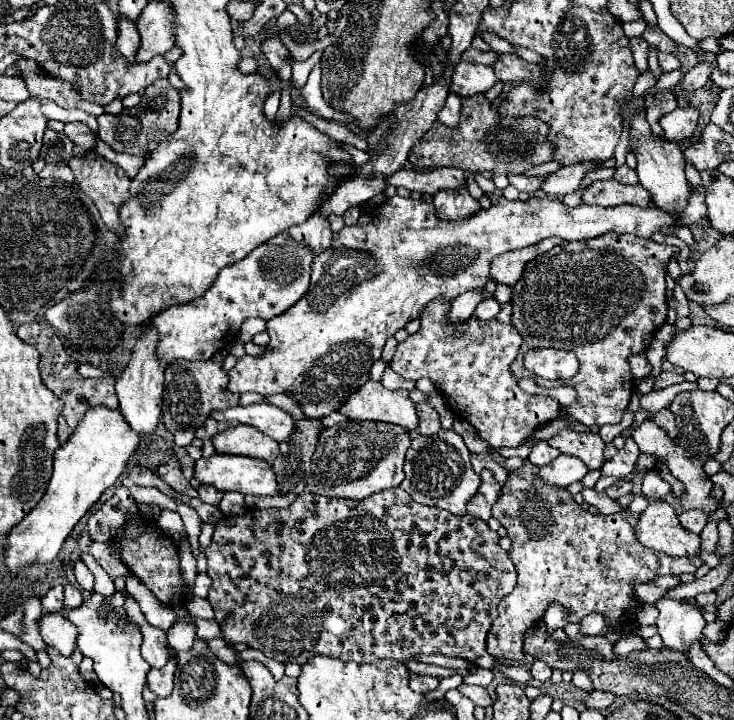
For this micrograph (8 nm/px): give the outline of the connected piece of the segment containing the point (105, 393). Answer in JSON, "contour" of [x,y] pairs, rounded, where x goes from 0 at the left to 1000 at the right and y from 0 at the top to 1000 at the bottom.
{"contour":[[[34,447],[23,456],[23,467],[31,475],[50,483],[50,489],[53,489],[53,514],[56,514],[56,522],[59,522],[59,533],[67,542],[72,542],[89,558],[89,567],[83,569],[80,592],[78,592],[78,606],[80,606],[83,617],[89,617],[94,611],[94,606],[99,603],[99,594],[105,592],[105,586],[116,578],[116,572],[124,564],[162,567],[159,547],[157,547],[157,539],[154,539],[157,525],[154,522],[146,522],[146,525],[113,525],[113,522],[108,522],[105,503],[99,503],[91,494],[91,489],[83,483],[83,472],[75,464],[69,450],[64,450],[64,447]]]}

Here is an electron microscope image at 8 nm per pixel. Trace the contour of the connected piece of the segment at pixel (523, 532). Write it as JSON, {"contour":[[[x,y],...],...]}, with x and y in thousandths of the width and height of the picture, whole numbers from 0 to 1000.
{"contour":[[[715,642],[715,647],[693,656],[691,669],[683,678],[683,689],[677,692],[677,700],[672,700],[672,719],[683,725],[685,733],[691,733],[691,744],[699,753],[699,767],[693,769],[702,789],[704,789],[704,814],[702,819],[688,828],[680,839],[680,856],[672,864],[666,881],[663,881],[663,906],[674,917],[710,917],[713,914],[713,883],[721,869],[729,869],[740,861],[748,839],[762,839],[772,847],[772,864],[792,864],[800,853],[822,853],[827,869],[832,875],[849,878],[851,869],[865,867],[865,839],[871,839],[862,814],[865,811],[879,811],[887,808],[898,800],[914,797],[914,800],[928,800],[931,794],[947,797],[952,786],[958,786],[958,778],[952,772],[931,772],[931,775],[917,775],[903,767],[892,767],[887,761],[879,761],[876,756],[868,753],[862,731],[868,728],[871,717],[846,708],[841,714],[802,714],[797,711],[775,686],[770,678],[753,678],[753,672],[743,672],[732,661],[732,650],[723,642]]]}

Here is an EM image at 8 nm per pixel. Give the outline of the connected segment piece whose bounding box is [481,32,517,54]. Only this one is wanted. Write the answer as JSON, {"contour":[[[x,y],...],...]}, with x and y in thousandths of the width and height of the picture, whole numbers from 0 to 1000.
{"contour":[[[655,44],[655,50],[666,58],[666,64],[669,64],[674,72],[680,72],[680,75],[704,75],[704,67],[696,64],[691,56],[683,56],[680,50],[674,50],[674,47],[669,47],[669,44]]]}

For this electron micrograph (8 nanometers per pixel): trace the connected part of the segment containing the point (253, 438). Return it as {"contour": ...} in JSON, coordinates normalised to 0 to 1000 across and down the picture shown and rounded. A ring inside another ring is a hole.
{"contour":[[[334,589],[298,600],[290,608],[290,617],[293,617],[296,628],[353,636],[366,644],[372,644],[372,639],[380,633],[380,617],[372,608],[366,608],[358,600],[353,600],[350,594],[334,592]]]}

